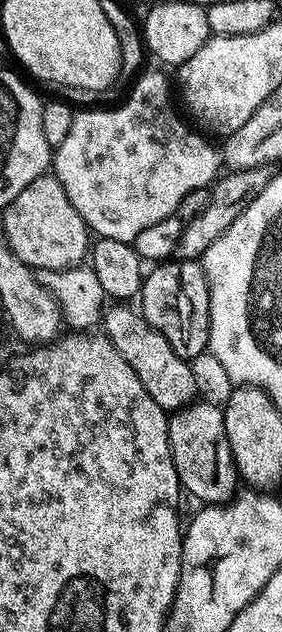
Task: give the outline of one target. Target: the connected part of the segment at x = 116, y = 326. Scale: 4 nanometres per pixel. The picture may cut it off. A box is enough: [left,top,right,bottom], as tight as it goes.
[101,305,197,413]

